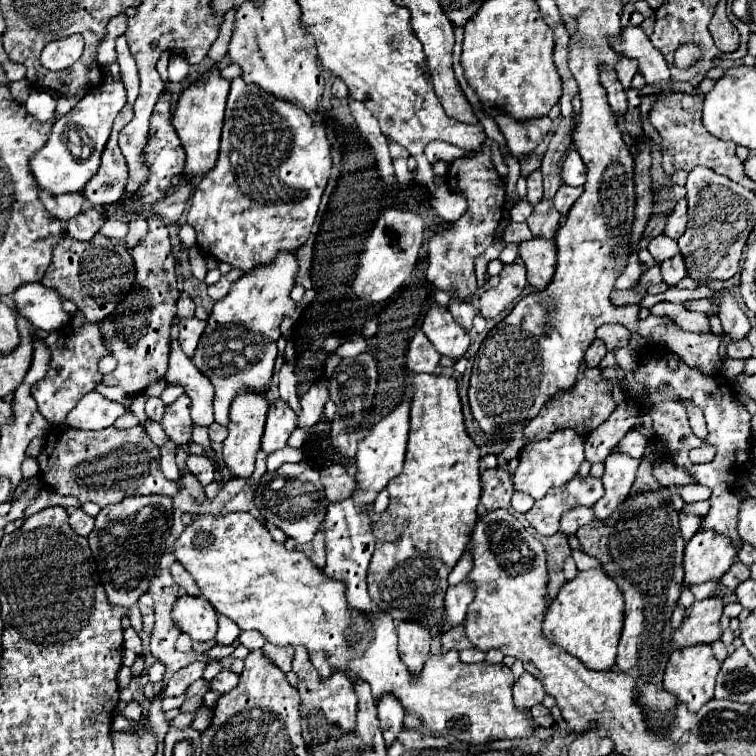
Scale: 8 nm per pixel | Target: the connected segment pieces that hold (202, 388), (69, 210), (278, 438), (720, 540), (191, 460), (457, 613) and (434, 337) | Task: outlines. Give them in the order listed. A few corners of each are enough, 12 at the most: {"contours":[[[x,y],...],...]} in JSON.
{"contours":[[[171,340],[169,384],[181,384],[191,398],[191,418],[213,424],[211,382]],[[47,194],[43,206],[61,222],[83,210],[83,194]],[[277,398],[269,406],[261,448],[281,450],[297,428],[295,412]],[[699,530],[685,546],[685,584],[719,580],[735,562],[729,538]],[[189,456],[187,468],[207,486],[215,480],[215,468],[205,456]],[[463,580],[447,590],[445,620],[463,624],[475,586]],[[431,306],[423,334],[453,360],[469,348],[469,334],[445,306]]]}

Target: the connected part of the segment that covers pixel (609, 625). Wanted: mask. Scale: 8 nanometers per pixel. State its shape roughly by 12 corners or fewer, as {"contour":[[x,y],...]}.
{"contour":[[601,568],[549,604],[549,642],[589,670],[615,666],[623,594]]}

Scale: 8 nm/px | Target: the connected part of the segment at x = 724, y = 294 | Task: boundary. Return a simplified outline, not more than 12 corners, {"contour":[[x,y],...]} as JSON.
{"contour":[[729,290],[717,294],[725,336],[745,340],[751,324]]}

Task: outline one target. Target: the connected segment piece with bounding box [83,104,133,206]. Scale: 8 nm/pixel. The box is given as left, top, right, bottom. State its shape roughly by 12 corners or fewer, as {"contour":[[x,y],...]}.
{"contour":[[133,106],[117,114],[99,172],[83,194],[93,206],[117,204],[125,194],[127,162],[117,136]]}

